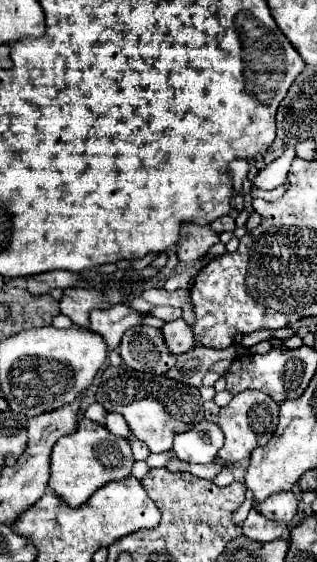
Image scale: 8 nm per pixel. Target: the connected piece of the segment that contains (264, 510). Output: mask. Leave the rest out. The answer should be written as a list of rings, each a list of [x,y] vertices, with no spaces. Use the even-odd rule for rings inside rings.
[[[284,491],[282,493],[274,493],[266,501],[254,505],[254,509],[260,515],[264,515],[266,519],[284,521],[284,523],[292,521],[292,517],[296,515],[296,507],[298,507],[298,501],[296,501],[292,491],[288,491],[288,493],[284,493]]]

